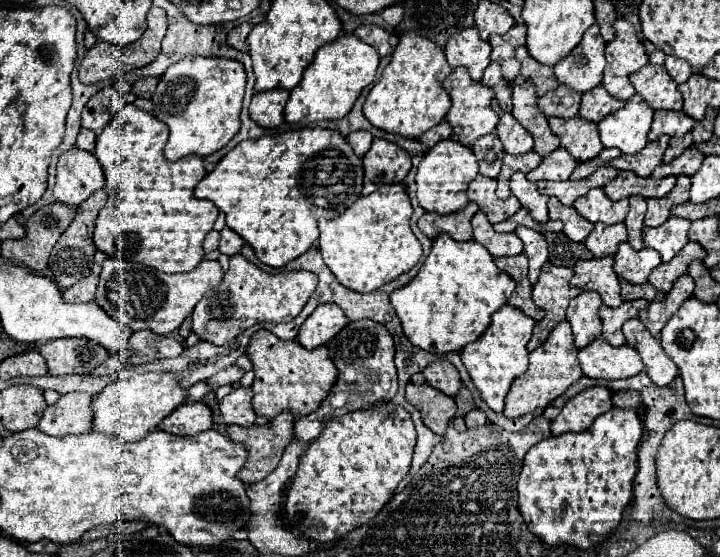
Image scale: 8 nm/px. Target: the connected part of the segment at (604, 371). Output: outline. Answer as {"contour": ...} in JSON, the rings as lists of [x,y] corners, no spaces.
{"contour":[[[602,336],[578,352],[578,362],[588,378],[616,380],[630,378],[644,370],[642,358],[632,346],[622,344],[614,348]]]}

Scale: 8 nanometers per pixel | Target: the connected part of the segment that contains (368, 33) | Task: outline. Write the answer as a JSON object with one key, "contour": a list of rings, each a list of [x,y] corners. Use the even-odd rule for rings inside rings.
{"contour":[[[368,24],[368,26],[360,26],[354,30],[354,36],[358,36],[360,40],[364,40],[366,44],[372,44],[380,56],[388,56],[392,54],[392,46],[388,42],[388,32],[376,24]]]}

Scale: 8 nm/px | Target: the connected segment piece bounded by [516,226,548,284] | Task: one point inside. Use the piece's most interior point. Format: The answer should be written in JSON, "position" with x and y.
{"position":[535,247]}

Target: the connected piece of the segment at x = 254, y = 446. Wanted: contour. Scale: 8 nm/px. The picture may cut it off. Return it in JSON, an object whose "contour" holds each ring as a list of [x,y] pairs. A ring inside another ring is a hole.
{"contour":[[[282,412],[264,426],[254,424],[254,426],[230,426],[228,428],[230,440],[242,442],[248,450],[248,460],[246,460],[244,468],[240,470],[240,476],[238,476],[238,478],[242,478],[242,482],[246,482],[246,484],[260,482],[278,466],[286,446],[294,440],[294,420],[296,420],[296,416],[292,412]]]}

